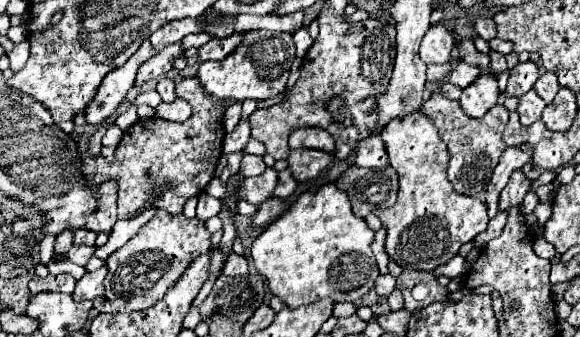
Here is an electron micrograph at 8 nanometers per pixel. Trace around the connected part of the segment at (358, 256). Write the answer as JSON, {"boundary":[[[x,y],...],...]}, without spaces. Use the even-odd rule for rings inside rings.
{"boundary":[[[324,183],[316,191],[300,193],[280,219],[262,229],[250,251],[260,275],[268,279],[272,295],[280,297],[286,307],[298,309],[326,297],[334,297],[338,303],[362,299],[380,275],[370,249],[372,241],[374,231],[352,213],[348,193],[334,183]]]}

